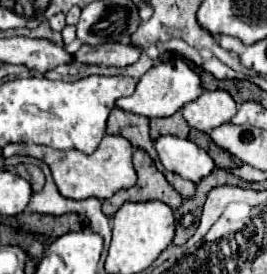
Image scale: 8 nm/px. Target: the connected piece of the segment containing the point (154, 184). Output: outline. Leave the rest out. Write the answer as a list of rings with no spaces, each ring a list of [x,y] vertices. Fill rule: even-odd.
[[[134,149],[134,169],[138,173],[138,187],[142,191],[118,191],[110,199],[102,201],[102,211],[106,217],[112,217],[124,201],[162,201],[170,205],[172,209],[182,205],[180,193],[174,191],[174,187],[166,181],[166,177],[154,167],[154,161],[148,157],[146,151]]]

